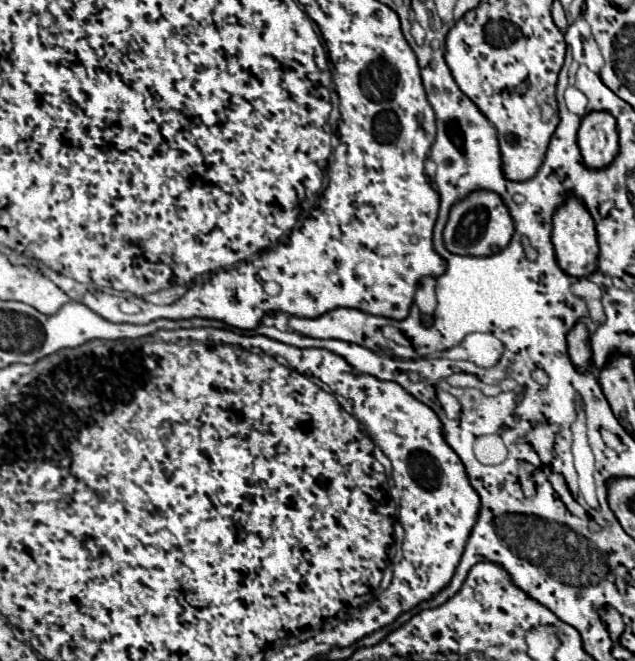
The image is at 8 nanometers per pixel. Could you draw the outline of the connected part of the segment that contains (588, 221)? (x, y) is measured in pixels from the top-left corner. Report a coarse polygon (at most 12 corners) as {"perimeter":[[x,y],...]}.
{"perimeter":[[570,197],[554,215],[560,269],[584,279],[598,269],[590,213]]}

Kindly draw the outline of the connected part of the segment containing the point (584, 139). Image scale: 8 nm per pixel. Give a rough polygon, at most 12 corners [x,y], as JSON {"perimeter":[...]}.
{"perimeter":[[588,113],[578,147],[588,169],[618,155],[616,121]]}

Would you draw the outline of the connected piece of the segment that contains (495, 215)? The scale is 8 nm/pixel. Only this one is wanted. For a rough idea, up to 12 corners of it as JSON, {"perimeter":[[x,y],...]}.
{"perimeter":[[476,191],[452,207],[454,255],[502,251],[514,223],[500,195]]}

